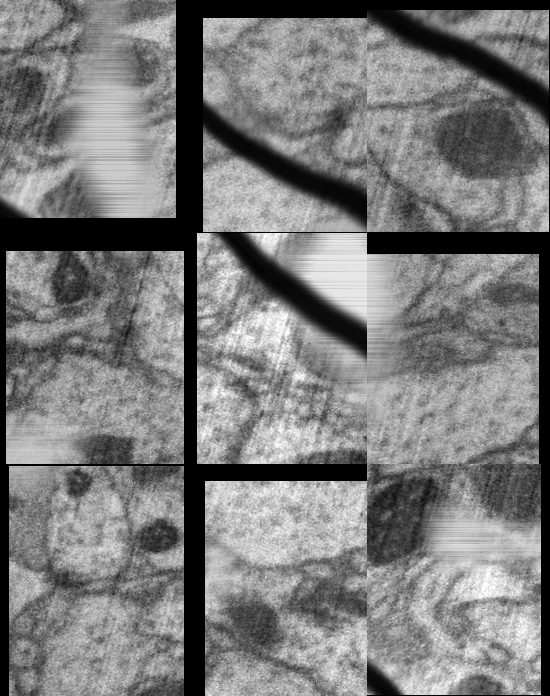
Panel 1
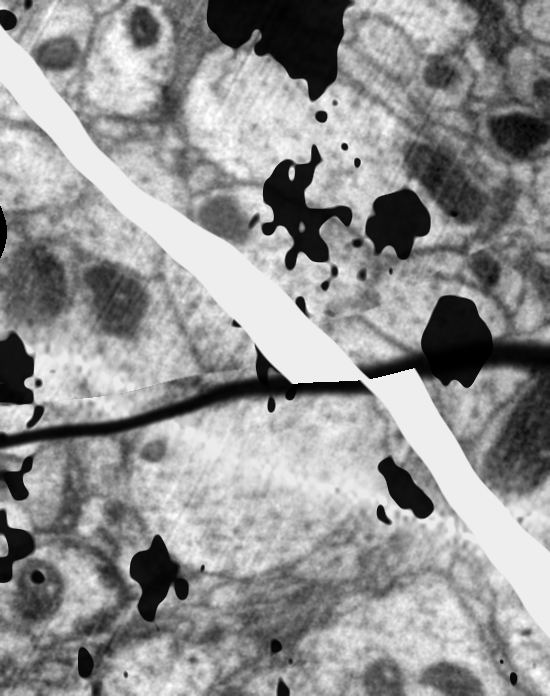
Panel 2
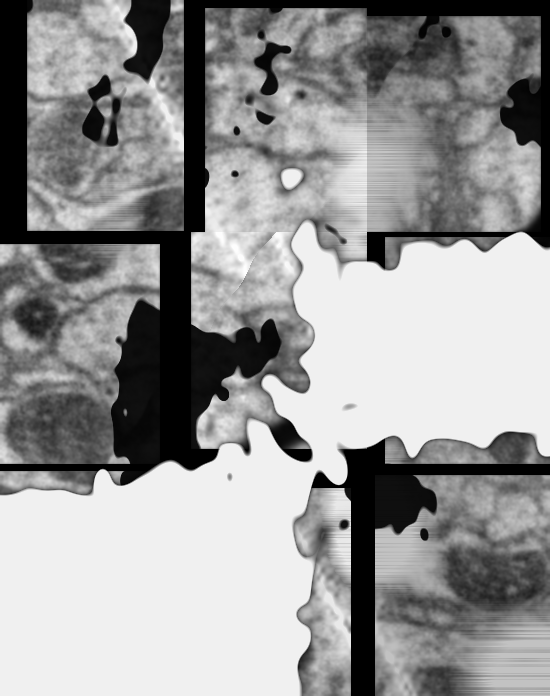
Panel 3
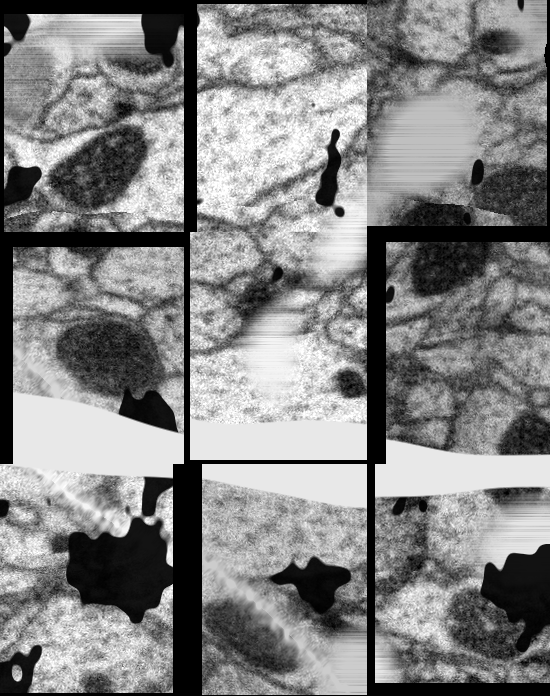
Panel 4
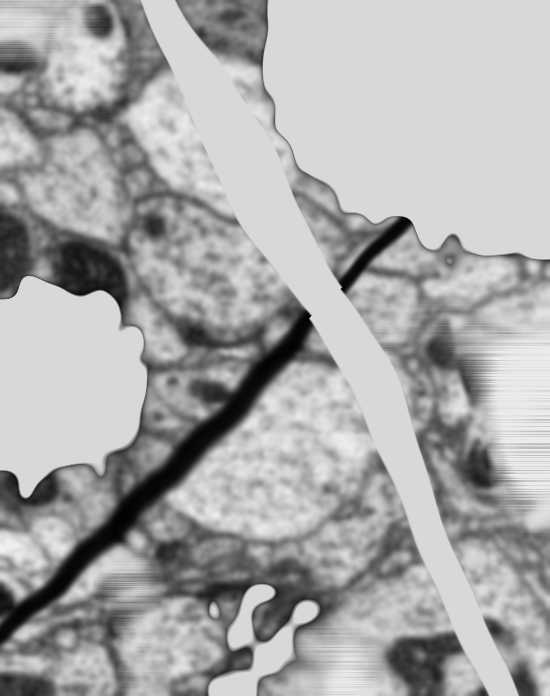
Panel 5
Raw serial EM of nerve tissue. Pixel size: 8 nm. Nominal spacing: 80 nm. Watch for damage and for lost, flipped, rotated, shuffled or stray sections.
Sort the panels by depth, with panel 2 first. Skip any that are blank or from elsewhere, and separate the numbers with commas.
2, 5, 1, 4, 3

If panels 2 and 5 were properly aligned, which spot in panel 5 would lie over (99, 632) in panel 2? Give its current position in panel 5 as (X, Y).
(109, 600)

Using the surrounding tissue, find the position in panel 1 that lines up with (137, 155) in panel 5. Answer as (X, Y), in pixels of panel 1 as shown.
(23, 624)

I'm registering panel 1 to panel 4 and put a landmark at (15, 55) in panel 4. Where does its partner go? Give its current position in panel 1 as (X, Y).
(7, 76)

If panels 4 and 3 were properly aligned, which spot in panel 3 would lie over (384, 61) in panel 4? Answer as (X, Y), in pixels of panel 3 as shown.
(425, 112)

